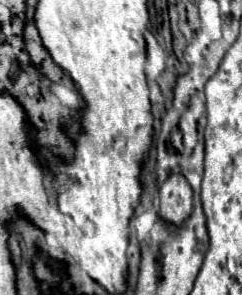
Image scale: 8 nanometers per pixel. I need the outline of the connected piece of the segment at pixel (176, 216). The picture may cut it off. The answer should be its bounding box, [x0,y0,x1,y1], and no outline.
[159,171,193,225]

